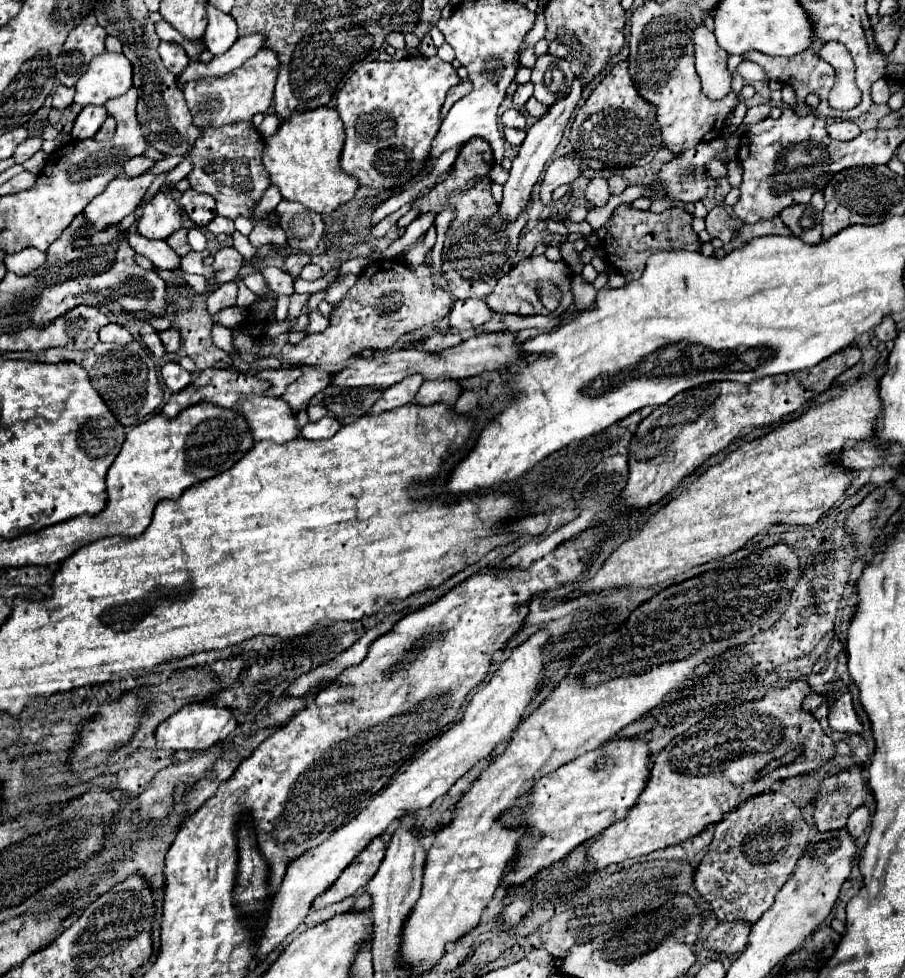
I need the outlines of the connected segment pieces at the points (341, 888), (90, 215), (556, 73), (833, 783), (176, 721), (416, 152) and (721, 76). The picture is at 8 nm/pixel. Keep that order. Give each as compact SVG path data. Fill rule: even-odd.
M382 837L372 839L372 843L342 871L342 875L336 879L336 883L314 899L314 905L326 907L326 905L338 903L346 897L352 897L378 871L380 863L384 859L384 851L386 851L386 845L384 845Z
M166 155L164 159L156 161L154 167L150 167L140 177L124 177L124 175L120 175L120 177L112 179L112 183L108 183L108 187L102 191L102 195L98 195L96 199L92 199L88 203L88 207L84 209L86 219L98 231L106 229L108 225L120 223L126 215L130 215L138 207L142 195L152 185L152 181L160 173L166 173L166 171L174 169L182 159L184 157Z
M550 53L540 55L532 69L534 97L544 105L552 105L570 93L572 79L574 75L566 59L556 59Z
M850 765L838 775L826 777L812 799L814 827L818 831L834 831L846 827L850 813L866 801L868 785L864 765Z
M190 703L180 711L162 721L154 733L156 749L172 749L172 751L202 751L212 747L218 741L228 739L236 731L238 721L232 717L230 709L216 707L212 703Z
M404 57L394 61L370 61L364 63L352 77L344 83L344 87L336 93L336 111L344 121L346 141L340 155L340 167L356 177L360 185L372 189L390 189L398 183L406 183L408 179L416 179L424 161L430 153L430 143L440 127L440 109L448 95L448 91L460 83L460 77L452 63L436 57Z
M704 23L696 25L692 33L692 43L696 51L696 71L702 79L702 91L710 99L720 99L730 91L730 81L732 75L726 69L726 57L718 43L716 37L706 29Z

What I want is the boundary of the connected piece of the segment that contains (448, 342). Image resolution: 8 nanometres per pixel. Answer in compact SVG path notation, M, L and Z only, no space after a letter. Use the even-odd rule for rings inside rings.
M436 333L436 335L428 337L428 339L424 339L422 349L424 351L442 351L442 349L458 345L460 341L462 341L462 337L456 335L456 333Z

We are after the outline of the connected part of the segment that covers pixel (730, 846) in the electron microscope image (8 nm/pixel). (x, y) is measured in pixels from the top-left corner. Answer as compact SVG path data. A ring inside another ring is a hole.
M766 791L754 795L736 811L728 813L714 829L714 839L708 845L702 861L696 865L694 887L712 905L718 921L748 921L756 923L764 911L774 903L774 895L794 873L796 861L802 857L806 843L810 841L810 827L806 825L800 809L782 793Z

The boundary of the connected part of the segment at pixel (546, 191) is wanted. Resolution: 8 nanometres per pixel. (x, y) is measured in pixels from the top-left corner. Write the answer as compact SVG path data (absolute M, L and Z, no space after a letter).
M558 157L554 159L548 169L546 169L546 175L540 183L540 201L544 205L552 203L550 201L550 195L556 187L564 185L564 183L572 183L574 179L580 177L580 167L570 159L570 157Z

